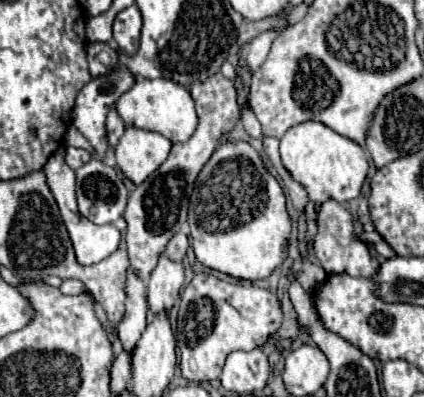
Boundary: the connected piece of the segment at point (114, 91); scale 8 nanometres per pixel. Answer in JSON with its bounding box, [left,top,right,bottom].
[72,63,136,157]

